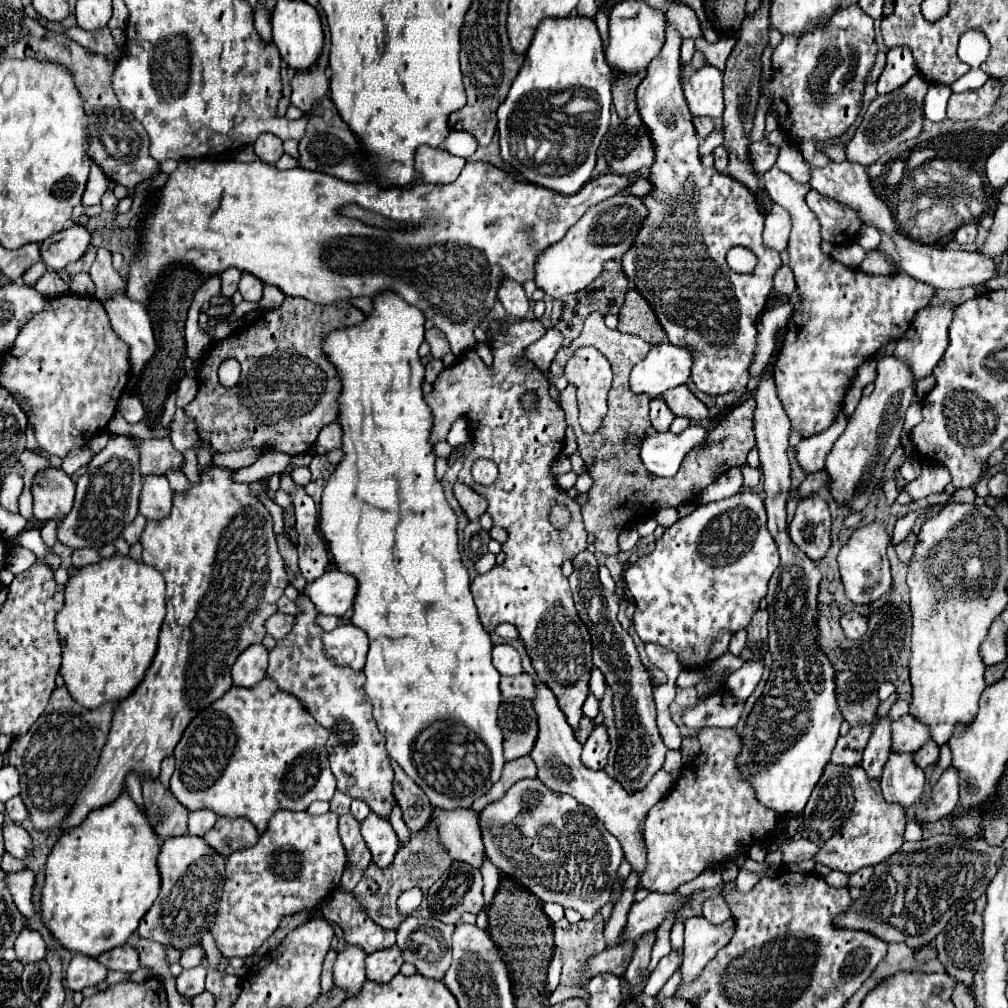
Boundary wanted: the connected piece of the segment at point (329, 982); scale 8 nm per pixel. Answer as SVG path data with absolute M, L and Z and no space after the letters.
M329 950L327 956L325 956L323 972L321 972L321 988L323 988L323 992L329 992L333 988L333 962L335 962L335 956L337 956L335 950Z

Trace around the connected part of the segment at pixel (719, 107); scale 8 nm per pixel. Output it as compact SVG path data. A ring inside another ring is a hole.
M713 66L699 68L683 86L691 116L723 116L723 74Z

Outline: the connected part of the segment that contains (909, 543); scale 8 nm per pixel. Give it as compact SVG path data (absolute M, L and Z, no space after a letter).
M909 534L905 540L901 540L901 542L895 546L897 556L899 556L903 562L909 562L909 560L911 560L913 548L915 548L915 534Z

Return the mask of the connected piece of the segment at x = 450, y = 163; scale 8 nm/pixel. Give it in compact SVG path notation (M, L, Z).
M421 146L415 156L415 168L423 174L423 182L451 184L457 180L465 166L463 158L457 158L441 148Z

